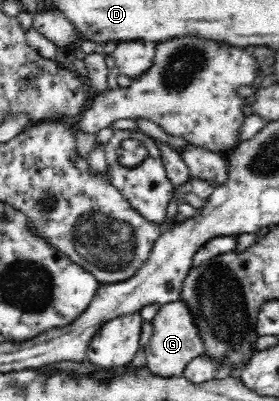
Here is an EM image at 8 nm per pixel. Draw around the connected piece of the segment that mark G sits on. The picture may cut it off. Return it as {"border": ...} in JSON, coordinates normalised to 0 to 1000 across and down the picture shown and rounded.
{"border":[[[652,748],[584,758],[541,803],[548,830],[516,865],[523,923],[559,940],[652,940],[670,908],[731,885],[731,860],[720,858],[717,835],[703,828],[703,810],[688,808],[674,763],[659,761]]]}

